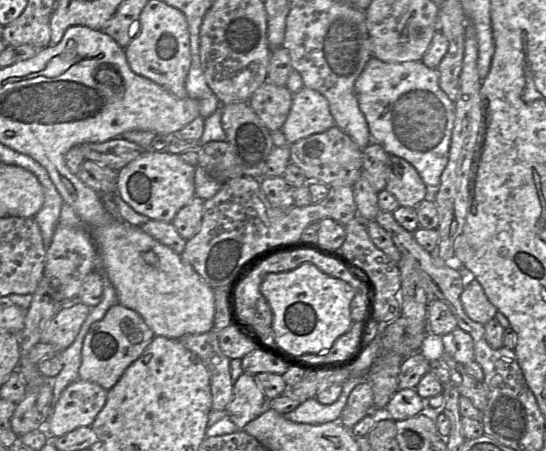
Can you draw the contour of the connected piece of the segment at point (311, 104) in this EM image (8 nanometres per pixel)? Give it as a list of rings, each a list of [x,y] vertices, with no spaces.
[[[302,87],[293,94],[288,117],[281,131],[289,144],[335,125],[328,100],[316,90]]]

